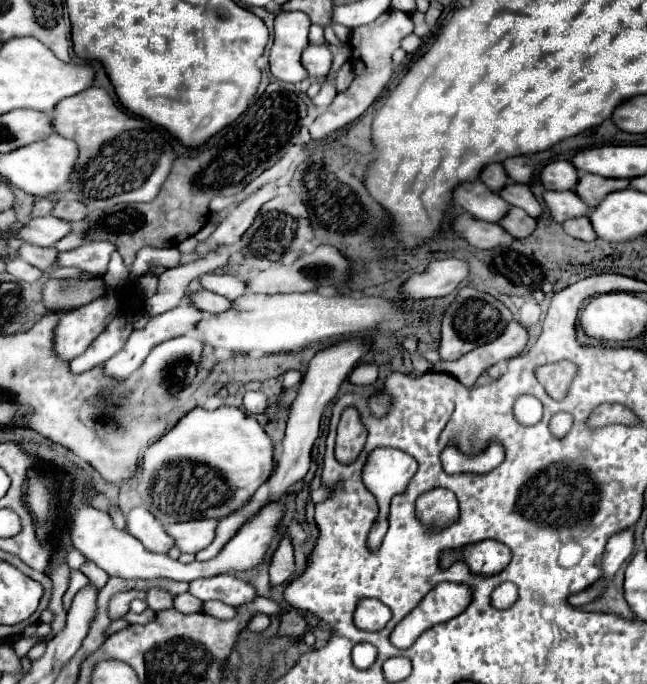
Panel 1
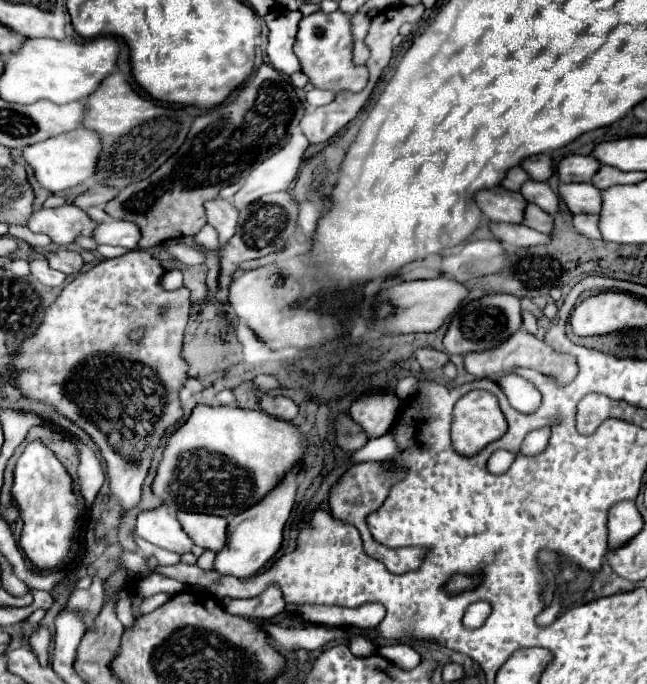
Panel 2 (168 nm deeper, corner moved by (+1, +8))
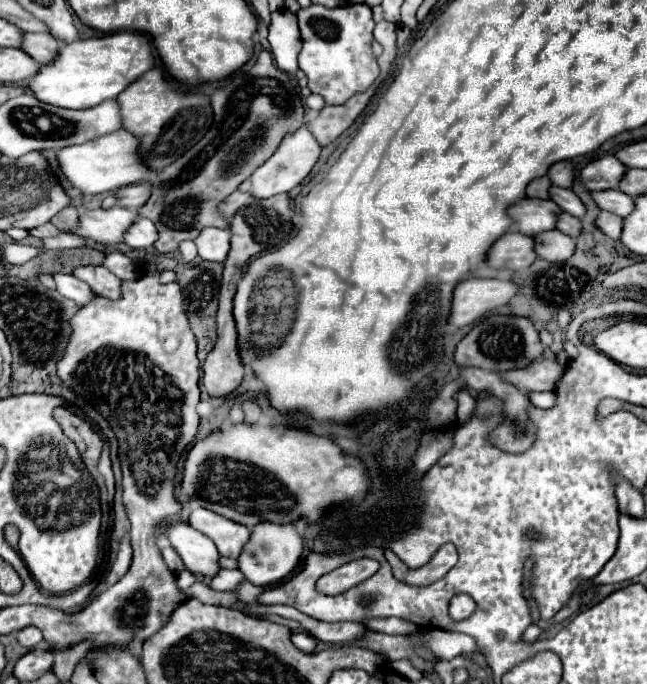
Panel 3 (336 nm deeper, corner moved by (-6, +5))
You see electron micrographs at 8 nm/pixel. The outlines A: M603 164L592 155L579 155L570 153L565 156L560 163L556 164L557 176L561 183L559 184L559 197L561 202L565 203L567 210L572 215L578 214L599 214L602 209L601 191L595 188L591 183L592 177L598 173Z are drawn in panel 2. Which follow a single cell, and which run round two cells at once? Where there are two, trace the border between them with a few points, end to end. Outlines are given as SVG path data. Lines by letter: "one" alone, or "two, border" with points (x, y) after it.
A: two, border (590, 181), (581, 180), (578, 182), (561, 183)

